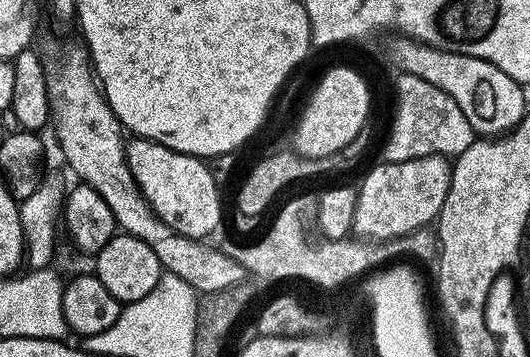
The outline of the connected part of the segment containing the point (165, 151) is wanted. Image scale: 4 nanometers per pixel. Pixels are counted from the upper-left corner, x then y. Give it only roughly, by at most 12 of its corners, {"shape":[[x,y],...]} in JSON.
{"shape":[[126,140],[127,164],[159,219],[202,240],[223,207],[198,155]]}

